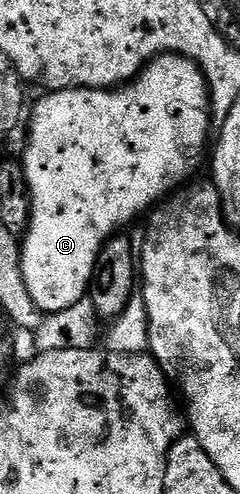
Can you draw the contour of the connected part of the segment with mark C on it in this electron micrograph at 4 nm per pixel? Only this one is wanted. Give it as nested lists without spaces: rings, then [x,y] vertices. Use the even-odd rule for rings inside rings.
[[[159,55],[157,59],[151,59],[131,83],[115,89],[69,87],[67,89],[52,89],[44,94],[48,95],[42,96],[37,101],[33,111],[31,108],[32,132],[28,135],[28,144],[24,147],[24,159],[22,158],[24,180],[28,182],[28,198],[32,201],[32,215],[28,218],[28,230],[22,236],[20,268],[22,269],[22,277],[26,281],[26,289],[30,289],[30,297],[36,308],[41,313],[51,313],[70,309],[79,299],[89,294],[92,274],[96,268],[96,258],[100,256],[105,243],[113,235],[121,229],[135,224],[141,218],[139,217],[140,214],[143,216],[149,209],[155,208],[161,200],[185,186],[193,178],[193,176],[191,177],[192,170],[199,165],[203,155],[205,158],[206,152],[209,150],[210,133],[208,137],[208,130],[211,127],[213,130],[214,116],[210,110],[208,82],[200,64],[195,63],[193,59],[187,59],[185,55]]]

